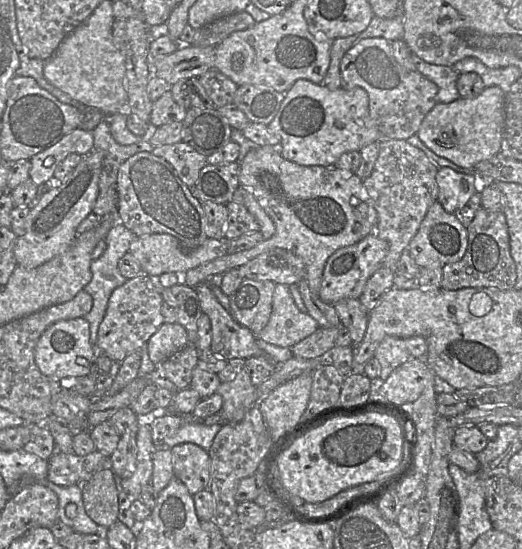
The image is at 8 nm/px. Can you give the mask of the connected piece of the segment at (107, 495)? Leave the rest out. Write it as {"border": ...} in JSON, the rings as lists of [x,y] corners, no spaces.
{"border":[[[111,468],[95,472],[81,490],[86,514],[102,531],[118,520],[118,495]]]}

